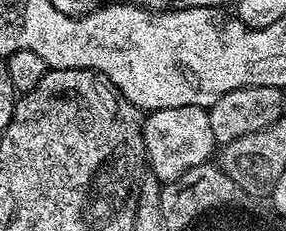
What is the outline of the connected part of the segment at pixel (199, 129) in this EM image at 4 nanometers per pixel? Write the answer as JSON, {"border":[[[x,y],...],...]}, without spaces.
{"border":[[[193,105],[192,107],[164,107],[163,109],[151,109],[145,114],[142,123],[144,135],[144,147],[146,148],[146,163],[149,172],[156,175],[156,179],[163,183],[180,179],[184,171],[192,171],[192,167],[200,167],[215,156],[216,146],[212,135],[212,122],[208,119],[207,110]]]}

